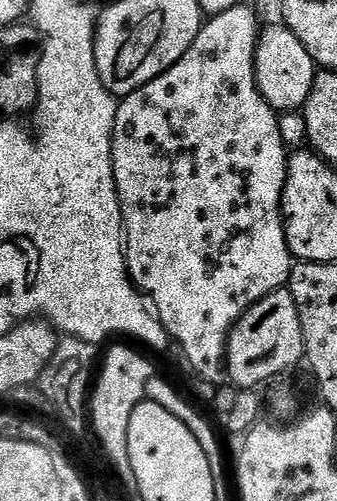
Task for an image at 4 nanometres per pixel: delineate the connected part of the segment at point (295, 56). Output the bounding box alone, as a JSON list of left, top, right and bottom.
[256,25,317,111]

